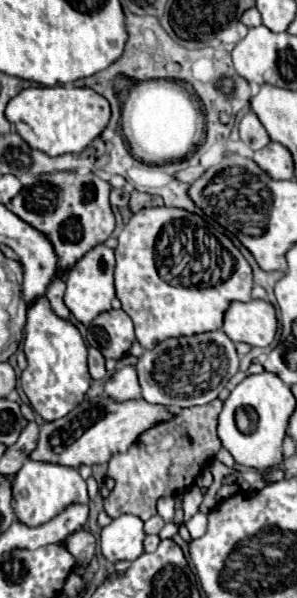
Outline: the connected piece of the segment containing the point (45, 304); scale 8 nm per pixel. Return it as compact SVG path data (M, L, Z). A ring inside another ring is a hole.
M37 297L27 311L23 351L27 367L21 373L21 387L31 401L31 407L45 421L65 417L83 401L93 379L87 369L87 347L79 329L71 321L57 317L47 297Z

